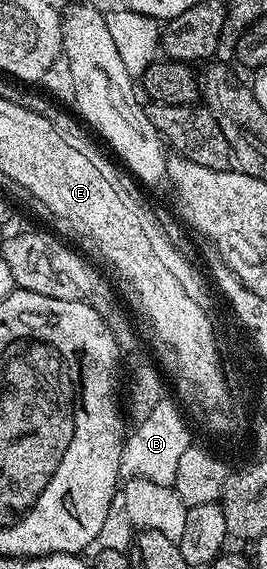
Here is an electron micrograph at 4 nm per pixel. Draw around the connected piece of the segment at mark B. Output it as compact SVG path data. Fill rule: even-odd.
M164 398L153 408L149 418L140 421L135 429L130 429L124 439L121 450L119 475L124 481L145 478L145 482L157 482L157 486L172 487L177 478L177 466L181 463L181 454L192 447L191 432L183 421L183 416Z

